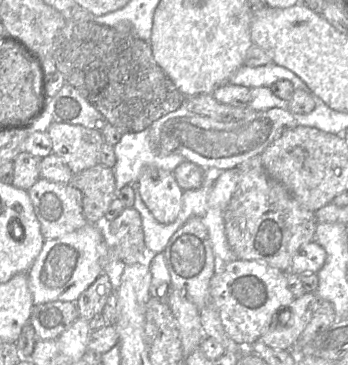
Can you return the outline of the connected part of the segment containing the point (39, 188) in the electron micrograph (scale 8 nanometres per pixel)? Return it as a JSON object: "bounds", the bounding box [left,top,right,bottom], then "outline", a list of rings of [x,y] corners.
{"bounds":[27,178,88,240],"outline":[[[39,178],[27,193],[45,240],[60,238],[81,229],[88,223],[83,214],[81,192],[70,184],[56,183]]]}

